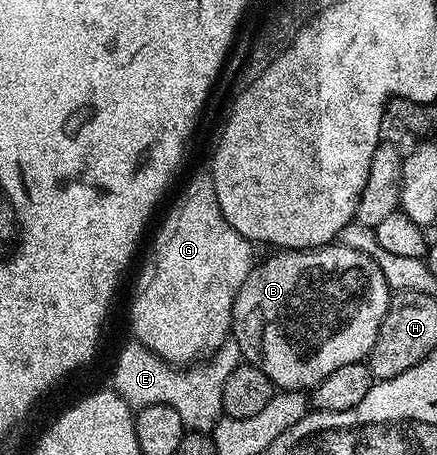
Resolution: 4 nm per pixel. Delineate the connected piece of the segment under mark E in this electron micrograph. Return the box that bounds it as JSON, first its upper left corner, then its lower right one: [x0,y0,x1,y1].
[111,339,242,433]

